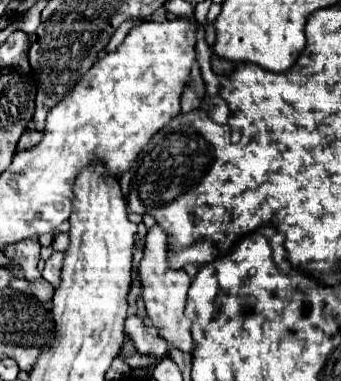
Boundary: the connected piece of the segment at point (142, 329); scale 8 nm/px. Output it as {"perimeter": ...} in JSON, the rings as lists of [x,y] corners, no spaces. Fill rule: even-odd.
{"perimeter":[[[139,316],[127,318],[125,334],[135,342],[137,350],[143,354],[155,354],[157,358],[163,358],[163,354],[167,352],[167,342],[159,338],[157,328],[147,326]]]}

